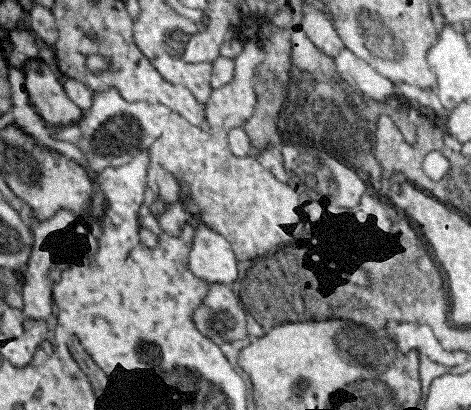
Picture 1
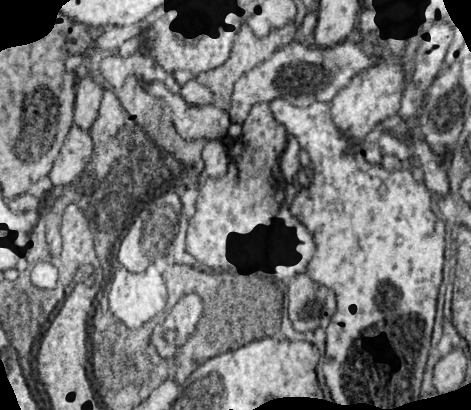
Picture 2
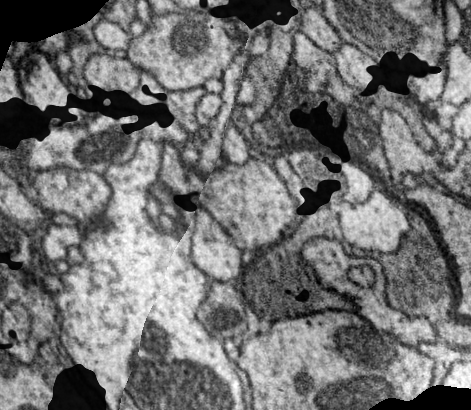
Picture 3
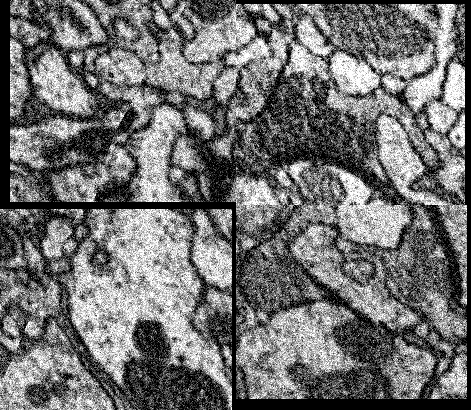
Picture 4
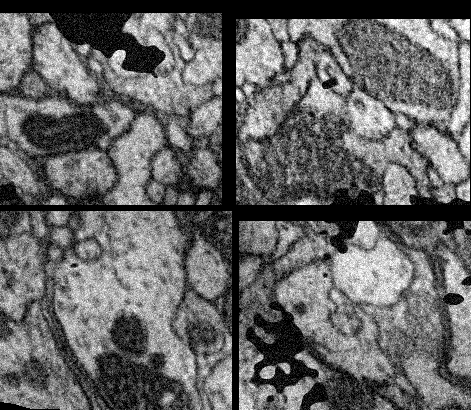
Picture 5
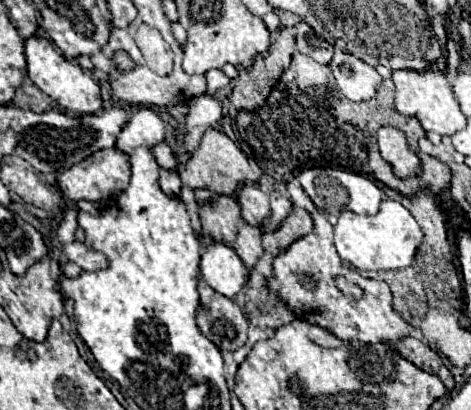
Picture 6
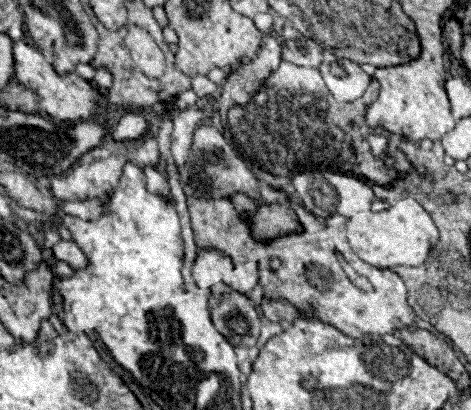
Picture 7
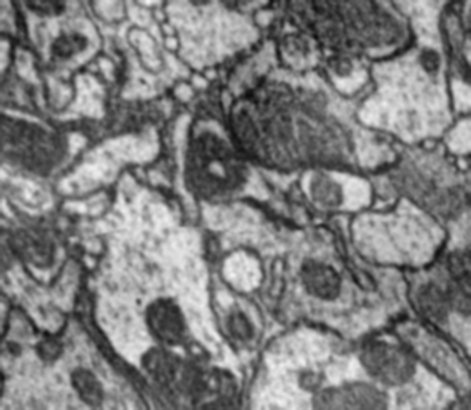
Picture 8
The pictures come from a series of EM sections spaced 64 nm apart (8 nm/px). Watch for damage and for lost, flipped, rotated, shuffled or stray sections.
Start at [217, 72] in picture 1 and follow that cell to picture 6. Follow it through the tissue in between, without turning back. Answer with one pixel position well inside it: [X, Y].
[204, 111]

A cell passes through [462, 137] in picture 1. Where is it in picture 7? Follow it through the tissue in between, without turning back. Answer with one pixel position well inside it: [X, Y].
[468, 138]

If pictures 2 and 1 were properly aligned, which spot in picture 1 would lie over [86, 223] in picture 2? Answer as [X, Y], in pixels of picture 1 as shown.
[380, 138]

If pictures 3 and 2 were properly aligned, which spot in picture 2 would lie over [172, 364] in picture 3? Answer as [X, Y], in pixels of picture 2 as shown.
[377, 326]

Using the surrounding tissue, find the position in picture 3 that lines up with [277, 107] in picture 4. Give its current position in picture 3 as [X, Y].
[283, 99]

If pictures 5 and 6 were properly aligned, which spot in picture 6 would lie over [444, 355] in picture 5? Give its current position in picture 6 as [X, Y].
[458, 310]

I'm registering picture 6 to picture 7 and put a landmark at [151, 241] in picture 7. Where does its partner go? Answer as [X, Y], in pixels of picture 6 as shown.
[163, 238]

